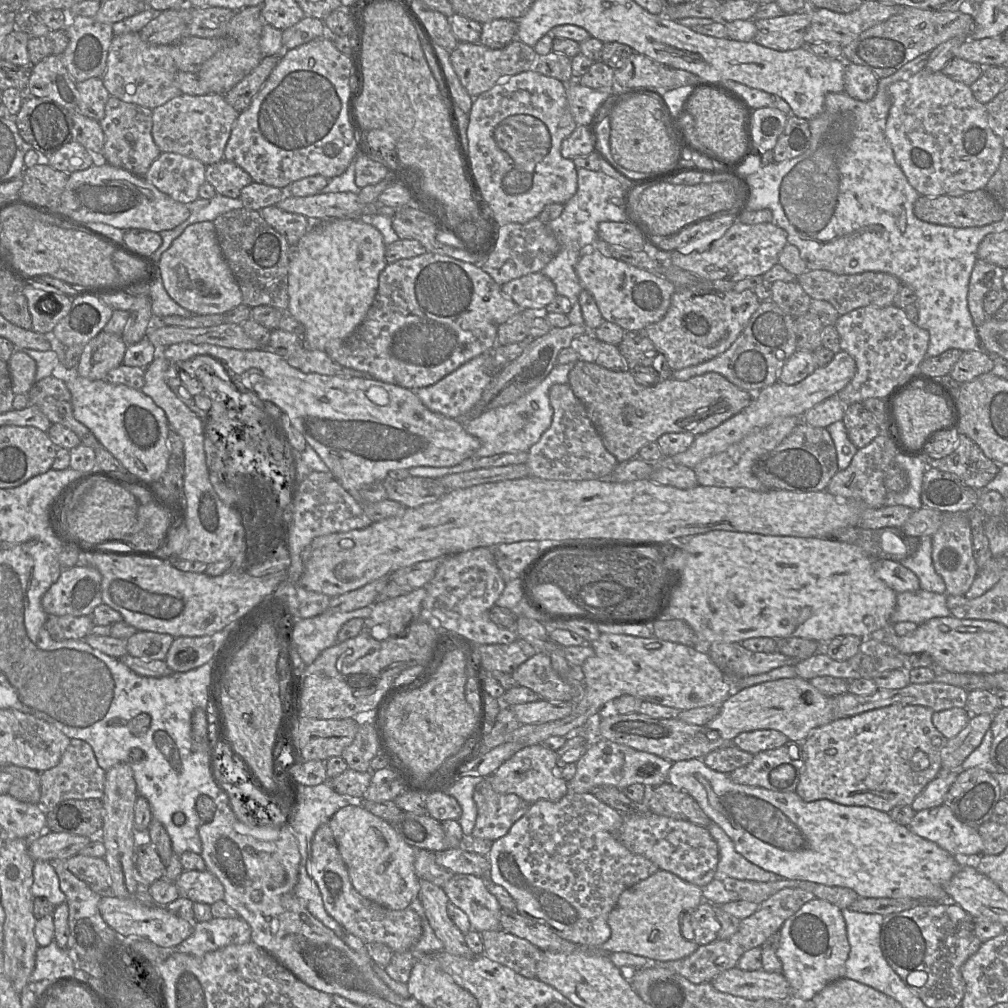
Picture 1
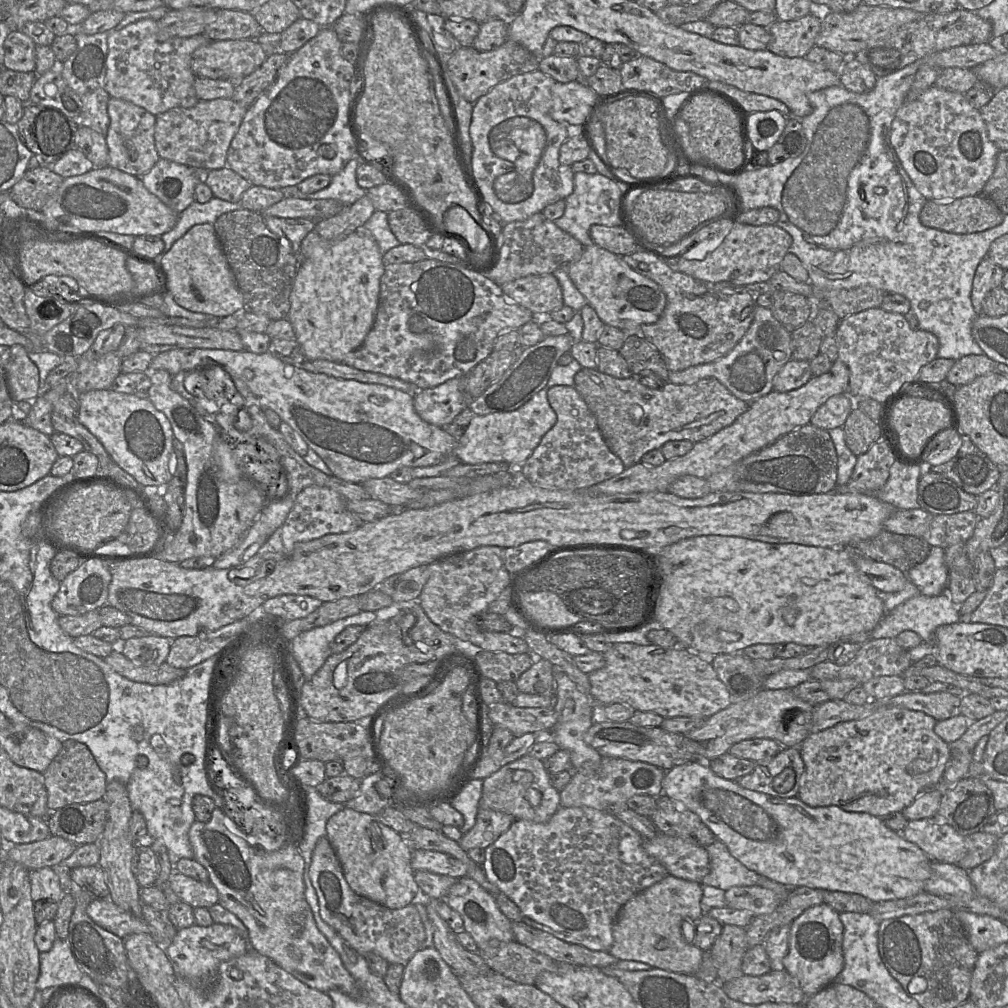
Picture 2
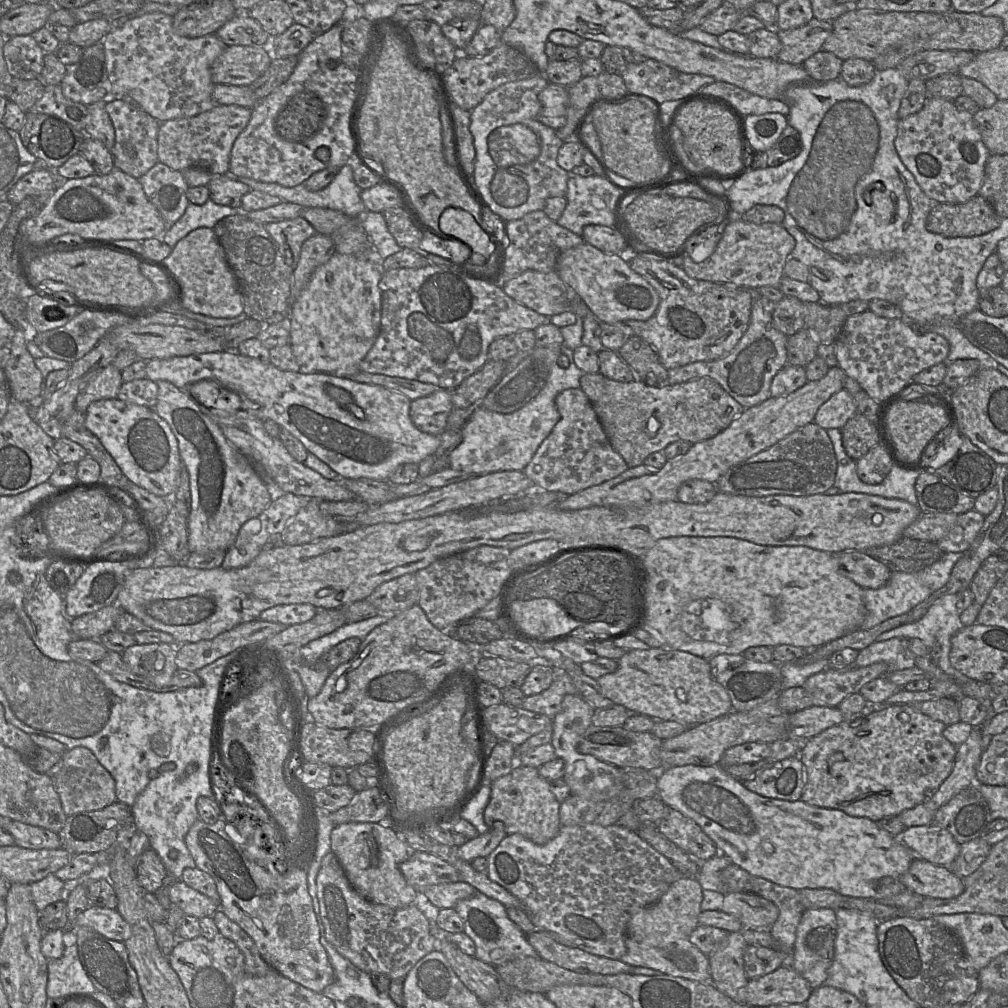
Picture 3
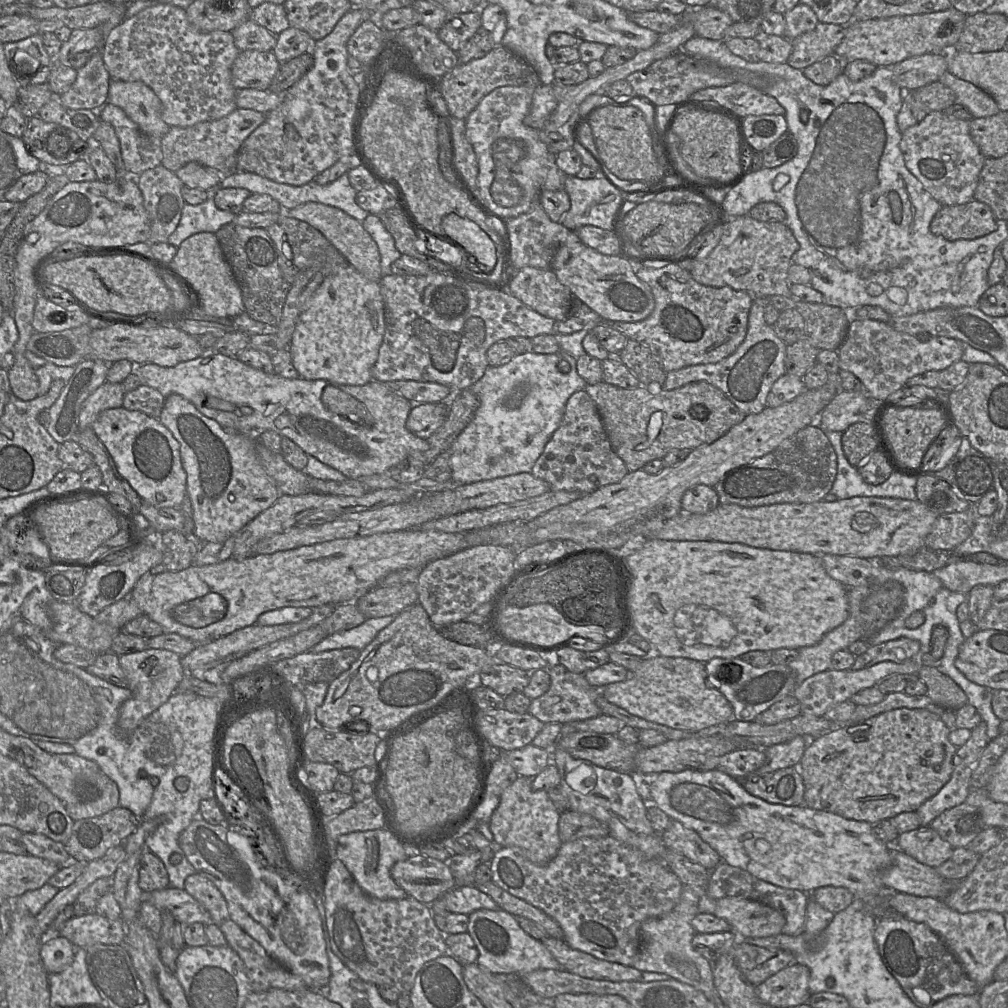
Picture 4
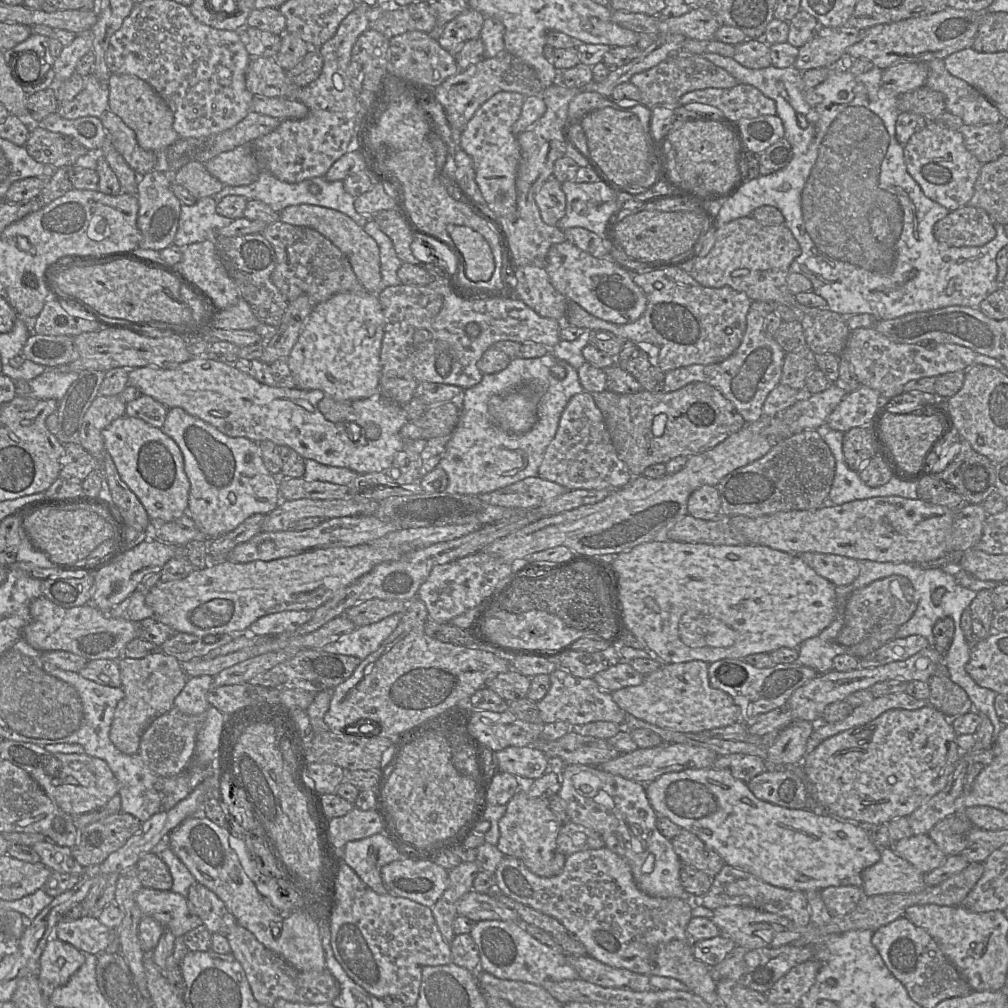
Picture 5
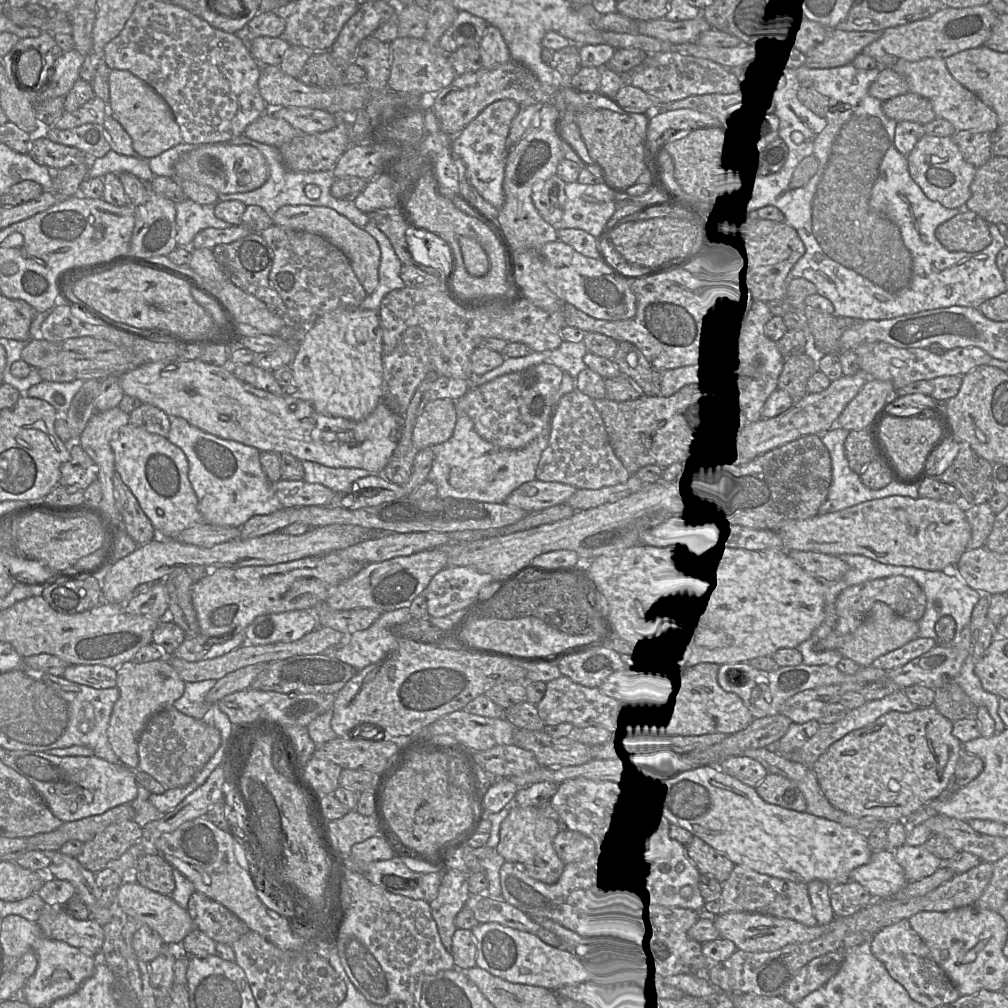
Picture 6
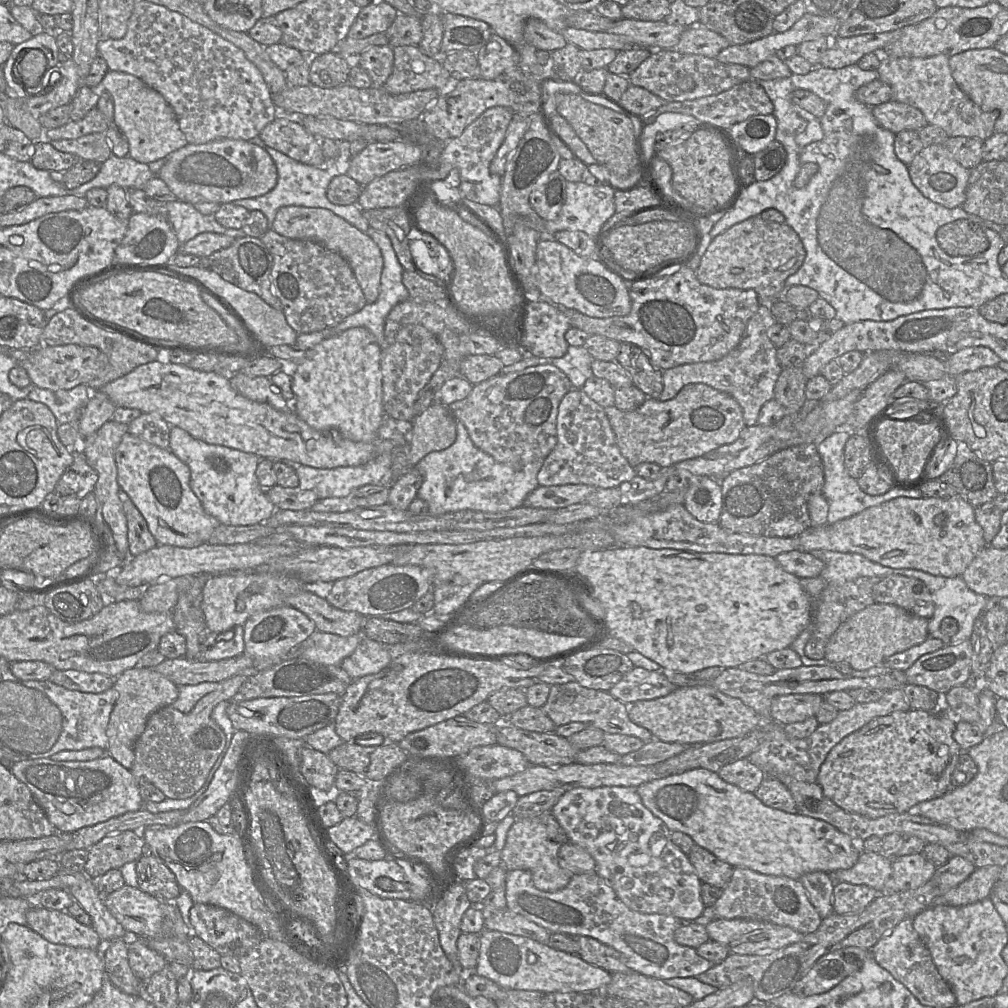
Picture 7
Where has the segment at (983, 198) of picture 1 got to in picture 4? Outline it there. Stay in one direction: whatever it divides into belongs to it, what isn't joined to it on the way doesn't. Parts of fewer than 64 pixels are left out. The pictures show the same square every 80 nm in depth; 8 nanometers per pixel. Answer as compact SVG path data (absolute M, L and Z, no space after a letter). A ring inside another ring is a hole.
M976 199L959 205L943 205L930 223L933 234L949 241L979 238L996 229L993 211Z

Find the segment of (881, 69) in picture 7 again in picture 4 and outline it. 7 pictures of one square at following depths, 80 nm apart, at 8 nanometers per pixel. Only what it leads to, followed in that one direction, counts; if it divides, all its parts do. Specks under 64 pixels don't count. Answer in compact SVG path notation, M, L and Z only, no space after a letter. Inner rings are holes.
M949 71L945 72L939 81L955 93L956 103L963 105L973 118L990 117L1001 111L991 95Z

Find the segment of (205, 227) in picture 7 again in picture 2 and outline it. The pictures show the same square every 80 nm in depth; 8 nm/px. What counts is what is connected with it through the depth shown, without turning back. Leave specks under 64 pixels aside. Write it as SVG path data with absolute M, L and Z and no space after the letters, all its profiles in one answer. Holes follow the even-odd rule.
M214 196L205 203L199 203L194 200L179 214L175 226L161 236L164 242L163 252L167 252L174 242L181 238L194 225L203 223L214 224L220 215L241 208L241 201L232 203Z

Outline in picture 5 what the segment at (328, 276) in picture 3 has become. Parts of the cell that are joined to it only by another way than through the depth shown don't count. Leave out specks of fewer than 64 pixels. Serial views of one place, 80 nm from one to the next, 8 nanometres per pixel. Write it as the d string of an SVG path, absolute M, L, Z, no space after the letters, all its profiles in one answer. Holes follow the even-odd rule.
M342 292L313 306L288 364L303 390L321 390L338 401L366 399L379 391L385 318L379 296Z

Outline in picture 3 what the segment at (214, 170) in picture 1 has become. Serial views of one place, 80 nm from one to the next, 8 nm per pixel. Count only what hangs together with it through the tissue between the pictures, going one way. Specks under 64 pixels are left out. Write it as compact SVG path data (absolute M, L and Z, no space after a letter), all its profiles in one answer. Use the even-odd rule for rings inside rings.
M229 172L227 174L213 175L207 185L210 191L210 199L216 204L239 208L242 196L248 193L251 188L229 175Z

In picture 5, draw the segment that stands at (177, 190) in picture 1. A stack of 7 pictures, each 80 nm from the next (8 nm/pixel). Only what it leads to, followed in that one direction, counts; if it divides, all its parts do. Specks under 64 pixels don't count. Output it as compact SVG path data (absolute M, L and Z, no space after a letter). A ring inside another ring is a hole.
M156 170L139 177L137 227L142 235L139 246L142 249L161 251L173 244L178 228L181 202L174 195L171 184L171 175Z

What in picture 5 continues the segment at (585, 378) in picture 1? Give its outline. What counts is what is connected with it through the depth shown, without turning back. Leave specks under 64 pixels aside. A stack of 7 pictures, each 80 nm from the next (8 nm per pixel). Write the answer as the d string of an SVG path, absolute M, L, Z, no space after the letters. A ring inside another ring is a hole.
M692 382L673 392L649 392L644 389L633 394L619 394L608 389L591 393L601 411L611 442L620 460L628 467L633 477L642 475L653 464L666 464L677 456L692 456L705 452L724 441L747 423L734 405L720 391L704 382ZM657 415L666 417L663 433L653 436L652 424Z

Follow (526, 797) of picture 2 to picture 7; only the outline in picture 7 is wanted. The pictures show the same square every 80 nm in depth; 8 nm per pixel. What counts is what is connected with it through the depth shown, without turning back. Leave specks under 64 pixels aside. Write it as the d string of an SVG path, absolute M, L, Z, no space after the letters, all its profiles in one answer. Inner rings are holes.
M539 818L516 819L510 827L506 842L501 850L501 859L507 870L524 870L530 873L536 888L545 892L563 889L569 883L572 873L559 865L558 850L560 844L552 840L546 826Z

